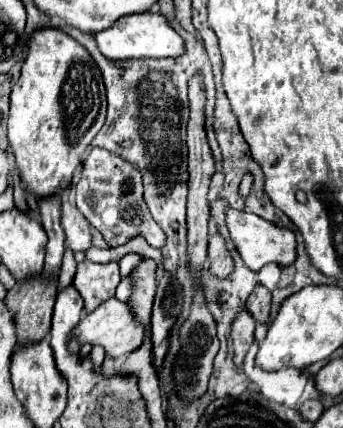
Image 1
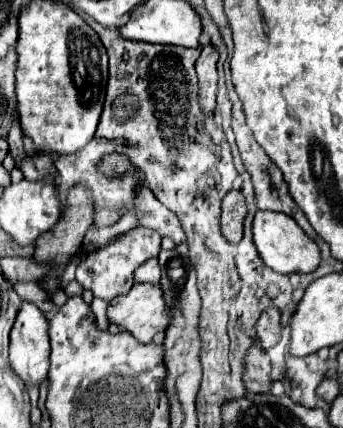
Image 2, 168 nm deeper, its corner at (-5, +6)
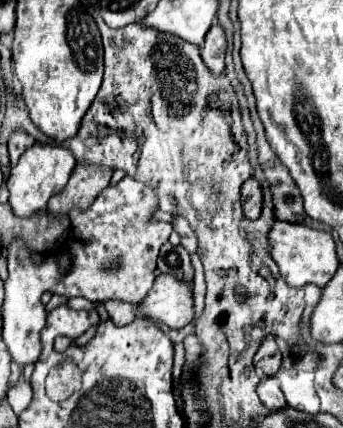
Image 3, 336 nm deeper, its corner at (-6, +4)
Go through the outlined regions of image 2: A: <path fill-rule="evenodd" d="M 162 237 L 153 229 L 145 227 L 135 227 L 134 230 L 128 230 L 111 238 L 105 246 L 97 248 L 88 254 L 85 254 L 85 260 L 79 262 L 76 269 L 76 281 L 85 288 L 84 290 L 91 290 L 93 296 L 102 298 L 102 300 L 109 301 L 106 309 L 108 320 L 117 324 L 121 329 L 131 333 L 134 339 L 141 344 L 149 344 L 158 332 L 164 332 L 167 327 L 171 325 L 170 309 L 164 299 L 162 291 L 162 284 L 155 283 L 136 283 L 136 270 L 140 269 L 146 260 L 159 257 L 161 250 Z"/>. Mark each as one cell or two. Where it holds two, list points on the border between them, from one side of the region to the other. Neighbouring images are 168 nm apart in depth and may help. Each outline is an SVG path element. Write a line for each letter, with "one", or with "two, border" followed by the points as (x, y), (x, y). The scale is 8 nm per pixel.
A: two, border (135, 282), (126, 293), (113, 297), (109, 301)

